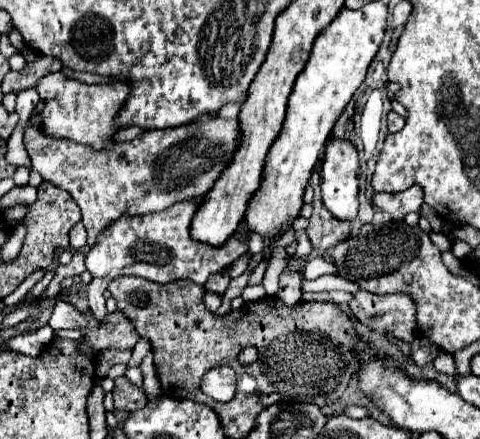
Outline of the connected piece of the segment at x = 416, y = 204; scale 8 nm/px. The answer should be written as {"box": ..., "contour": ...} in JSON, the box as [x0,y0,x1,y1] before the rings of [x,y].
{"box":[373,185,423,221],"contour":[[[413,185],[407,191],[401,193],[375,193],[373,203],[391,215],[391,219],[401,221],[407,213],[411,211],[419,211],[421,203],[423,203],[423,191],[421,187]]]}

